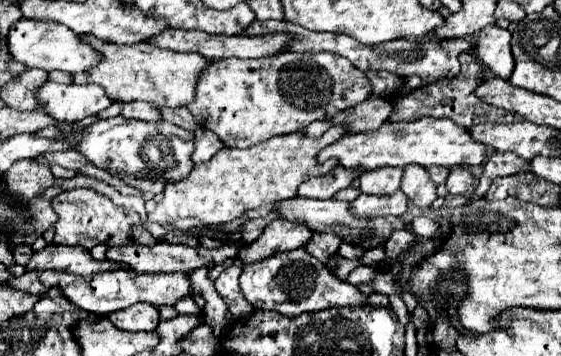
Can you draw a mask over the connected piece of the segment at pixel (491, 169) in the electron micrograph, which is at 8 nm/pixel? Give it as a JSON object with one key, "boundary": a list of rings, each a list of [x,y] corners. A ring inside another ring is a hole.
{"boundary":[[[498,151],[492,153],[488,157],[488,161],[484,163],[484,173],[480,177],[478,187],[472,191],[470,201],[484,197],[492,179],[502,177],[502,175],[516,175],[520,171],[530,171],[530,161],[524,161],[524,159],[520,159],[518,155],[512,155],[512,153],[498,153]]]}

